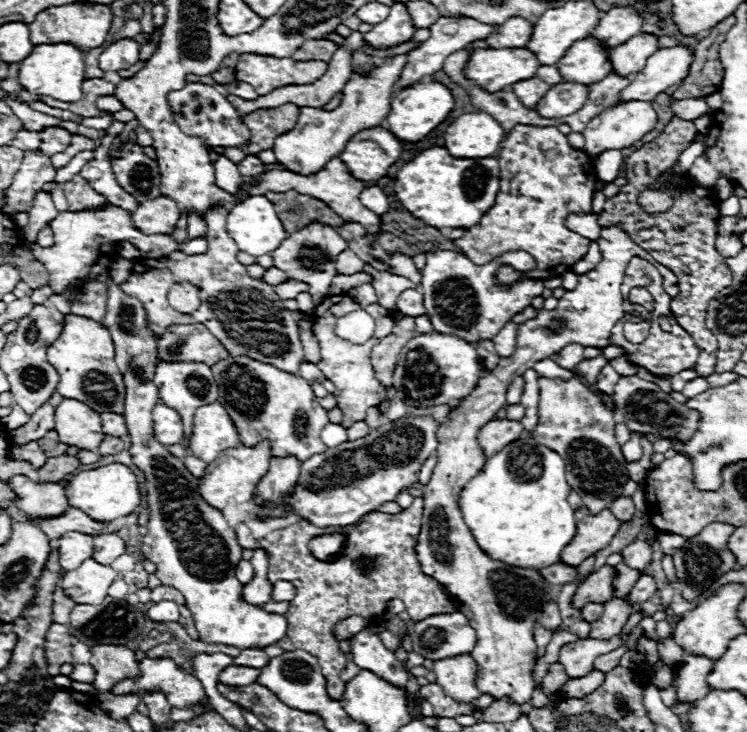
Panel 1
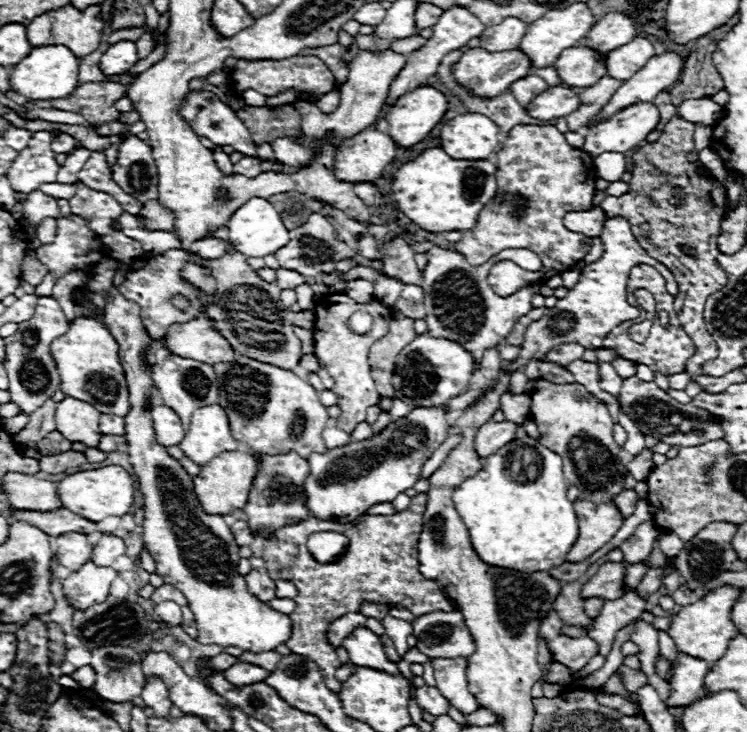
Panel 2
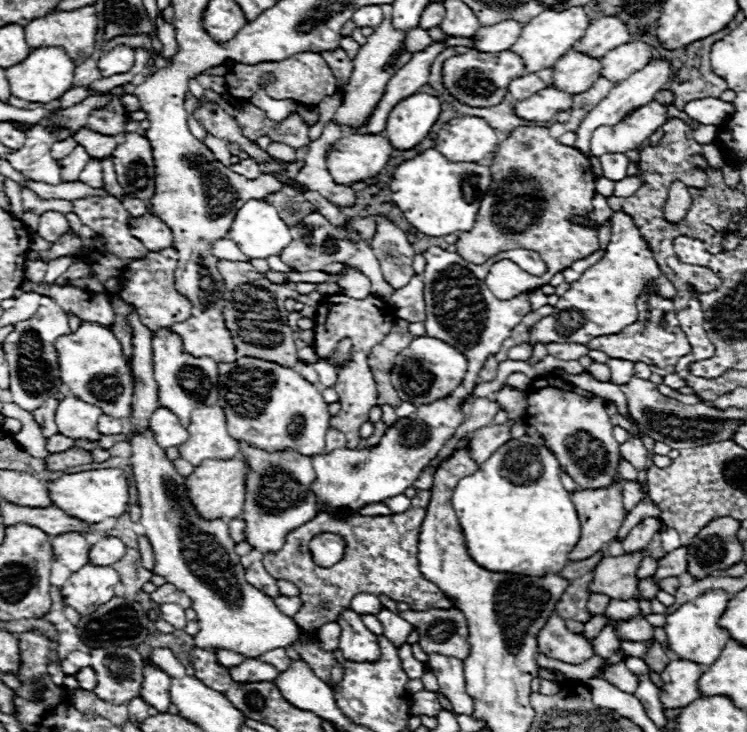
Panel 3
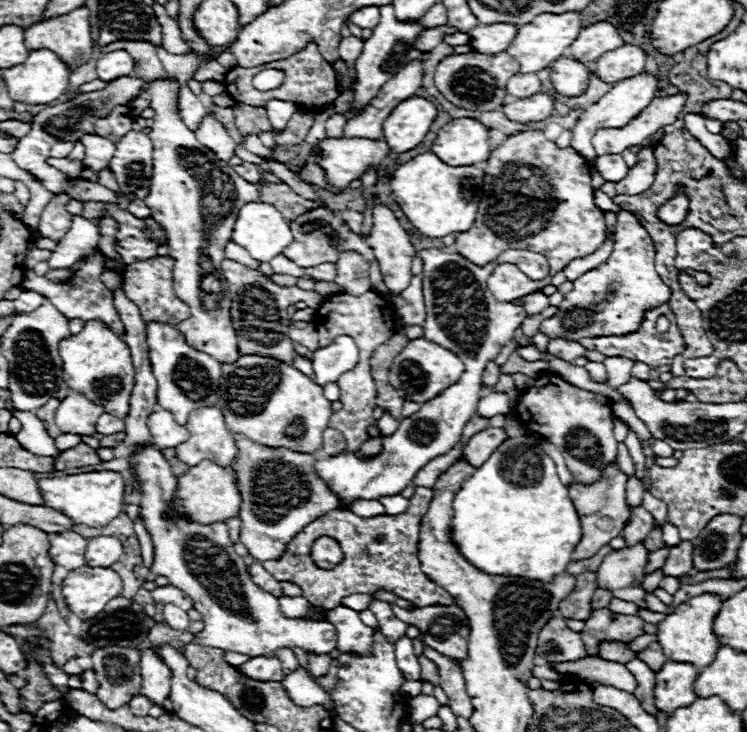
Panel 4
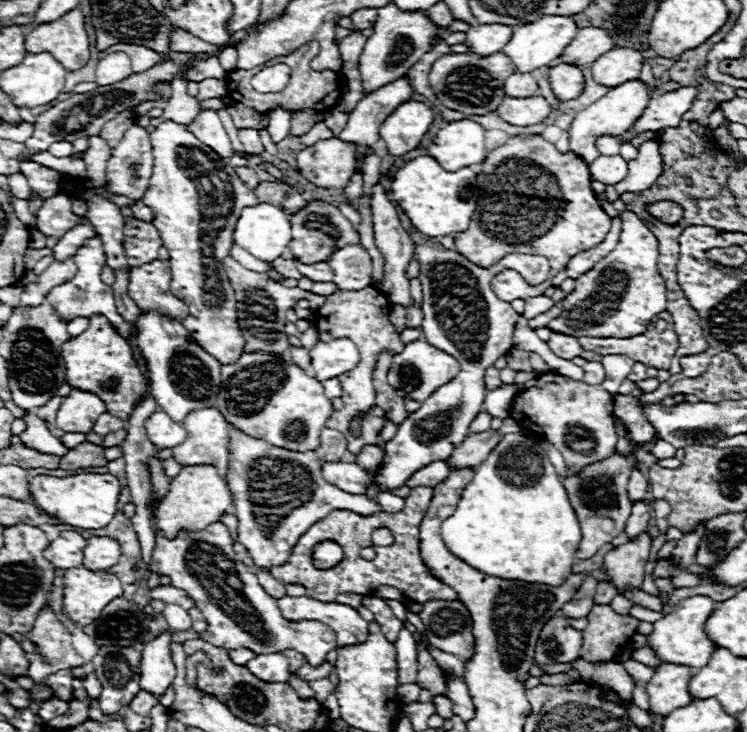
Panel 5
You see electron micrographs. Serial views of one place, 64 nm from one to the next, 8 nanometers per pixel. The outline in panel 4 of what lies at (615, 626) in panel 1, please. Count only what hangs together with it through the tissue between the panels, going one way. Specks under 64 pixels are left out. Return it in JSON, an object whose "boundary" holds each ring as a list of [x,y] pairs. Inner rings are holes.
{"boundary":[[[656,570],[656,572],[652,572],[652,574],[646,574],[644,576],[644,588],[646,588],[646,592],[648,594],[652,594],[656,588],[660,588],[660,580],[664,578],[664,574],[662,574],[662,570]],[[612,598],[610,610],[612,610],[614,614],[636,614],[636,612],[638,612],[638,606],[632,604],[632,602],[624,602],[624,600]],[[600,642],[600,658],[626,664],[628,660],[636,658],[636,654],[632,650],[628,650],[626,644],[622,644],[622,642]]]}

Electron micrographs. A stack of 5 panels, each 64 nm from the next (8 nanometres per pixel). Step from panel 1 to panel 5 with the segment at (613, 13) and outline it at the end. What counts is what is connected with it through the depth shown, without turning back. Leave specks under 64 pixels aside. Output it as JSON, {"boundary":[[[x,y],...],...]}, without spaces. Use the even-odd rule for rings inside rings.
{"boundary":[[[598,26],[580,28],[576,32],[576,38],[566,46],[566,50],[560,56],[560,62],[576,64],[576,66],[590,66],[596,58],[610,52],[614,48],[614,40],[608,34],[608,30]]]}

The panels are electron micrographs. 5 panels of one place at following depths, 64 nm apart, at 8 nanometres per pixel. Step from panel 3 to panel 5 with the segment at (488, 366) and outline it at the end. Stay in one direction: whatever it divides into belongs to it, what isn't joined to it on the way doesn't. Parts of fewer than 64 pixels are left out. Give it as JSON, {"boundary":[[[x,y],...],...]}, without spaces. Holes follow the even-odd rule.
{"boundary":[[[490,366],[490,368],[486,370],[484,382],[486,382],[486,390],[496,390],[498,386],[502,386],[502,382],[500,382],[500,376],[498,376],[498,368]]]}

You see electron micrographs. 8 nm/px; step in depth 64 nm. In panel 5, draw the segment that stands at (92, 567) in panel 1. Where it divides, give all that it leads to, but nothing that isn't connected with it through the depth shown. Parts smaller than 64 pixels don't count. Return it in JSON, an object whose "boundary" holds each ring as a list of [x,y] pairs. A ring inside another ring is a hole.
{"boundary":[[[72,568],[64,574],[64,612],[70,616],[70,620],[86,626],[92,620],[100,616],[104,606],[112,602],[114,598],[122,596],[122,584],[120,578],[106,572],[106,570],[86,570],[86,568]]]}

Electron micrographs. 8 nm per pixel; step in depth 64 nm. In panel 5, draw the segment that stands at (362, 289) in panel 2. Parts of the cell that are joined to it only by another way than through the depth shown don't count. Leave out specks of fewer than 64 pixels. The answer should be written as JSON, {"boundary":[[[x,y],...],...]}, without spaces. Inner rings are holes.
{"boundary":[[[362,246],[336,250],[328,264],[334,270],[334,284],[340,290],[362,290],[372,284],[372,260]]]}

